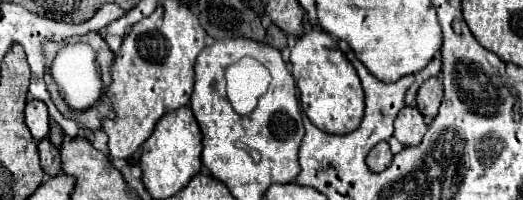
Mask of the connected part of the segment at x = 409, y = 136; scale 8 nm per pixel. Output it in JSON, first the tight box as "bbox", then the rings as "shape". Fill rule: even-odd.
{"bbox":[395,107,427,145],"shape":[[[403,107],[395,119],[395,139],[405,145],[419,145],[423,135],[427,133],[425,117],[419,113],[417,107]]]}

